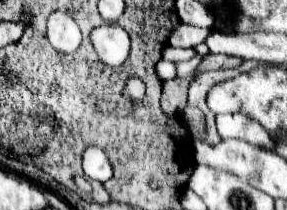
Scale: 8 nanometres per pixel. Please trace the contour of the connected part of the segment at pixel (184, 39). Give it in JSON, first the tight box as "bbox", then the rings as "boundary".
{"bbox":[168,22,208,48],"boundary":[[[178,22],[178,26],[172,30],[168,44],[176,48],[193,48],[200,42],[204,42],[204,38],[208,36],[208,28],[200,28],[200,26],[192,26],[186,22]]]}

